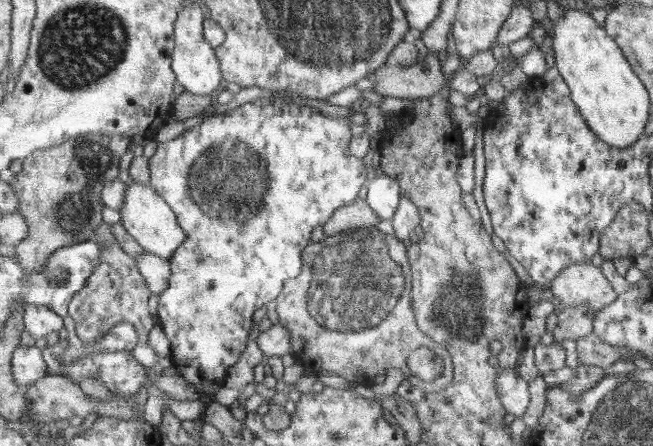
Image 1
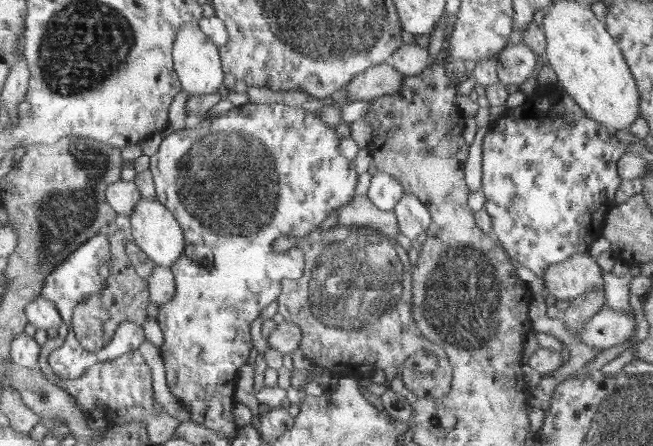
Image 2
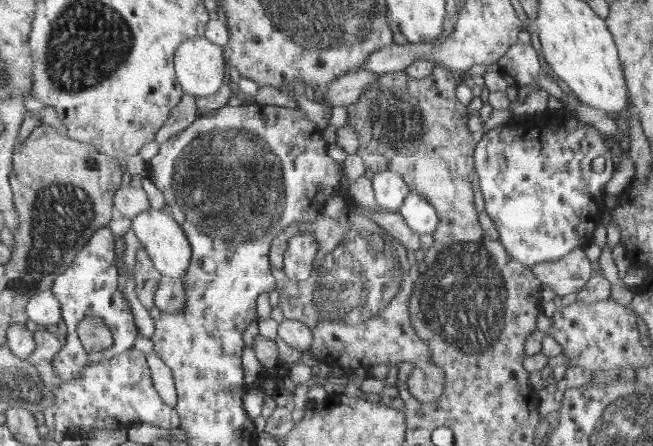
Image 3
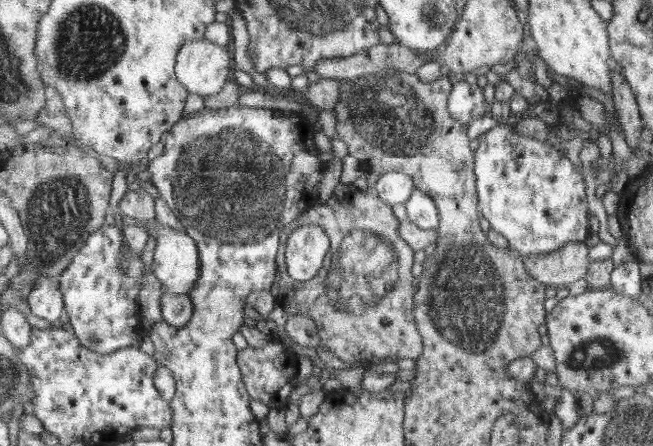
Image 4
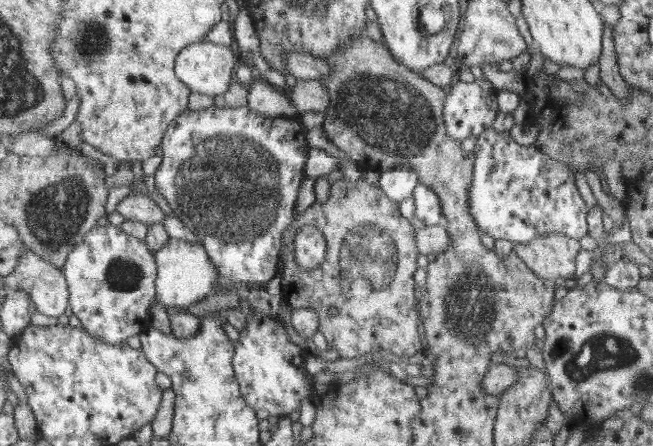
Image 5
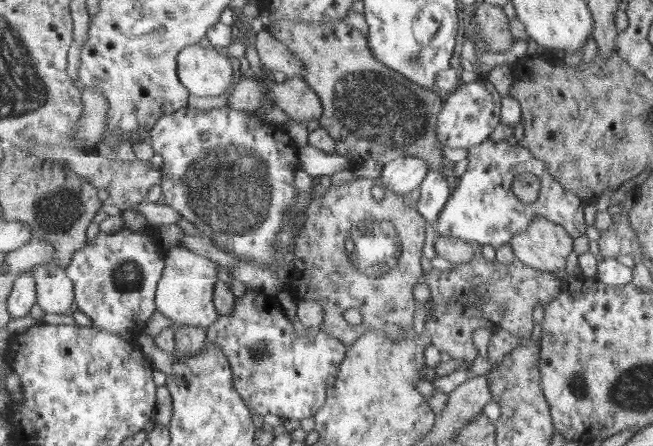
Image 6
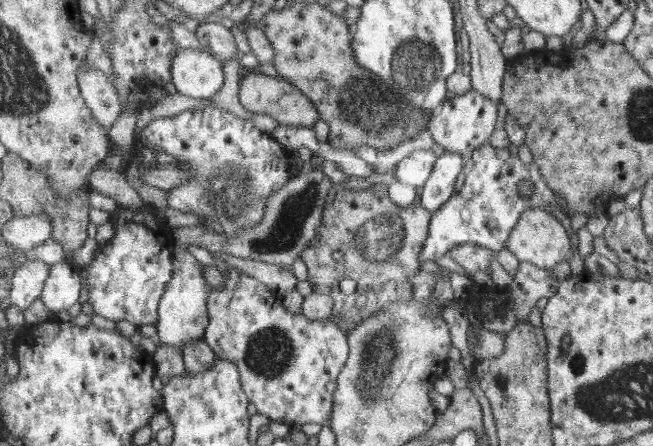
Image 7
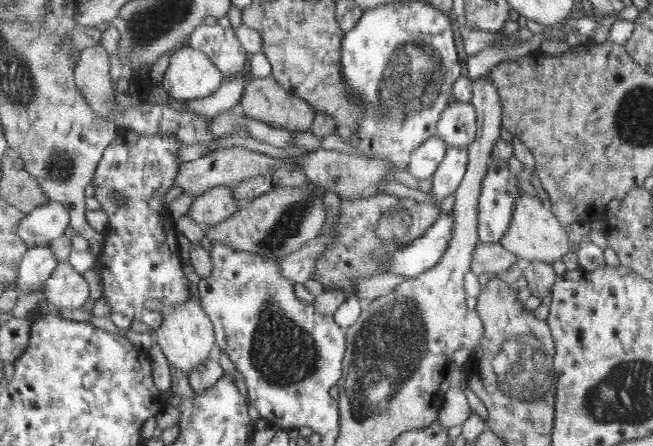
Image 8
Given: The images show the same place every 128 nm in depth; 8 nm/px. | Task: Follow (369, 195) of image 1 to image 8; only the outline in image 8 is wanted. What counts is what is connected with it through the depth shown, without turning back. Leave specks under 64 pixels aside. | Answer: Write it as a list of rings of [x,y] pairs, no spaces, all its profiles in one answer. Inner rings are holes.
[[[439,137],[429,138],[406,160],[409,162],[409,174],[420,180],[431,178],[446,158],[449,146]]]

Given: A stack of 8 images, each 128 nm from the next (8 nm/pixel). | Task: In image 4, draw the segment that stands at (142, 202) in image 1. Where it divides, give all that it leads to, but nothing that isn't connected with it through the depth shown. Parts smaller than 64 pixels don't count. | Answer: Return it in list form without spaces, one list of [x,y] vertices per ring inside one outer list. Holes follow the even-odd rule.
[[[120,214],[123,227],[139,226],[144,227],[155,240],[157,240],[157,248],[154,254],[153,272],[157,278],[163,283],[164,292],[175,292],[183,294],[191,294],[191,289],[195,287],[195,282],[201,275],[201,260],[197,241],[189,235],[185,230],[174,230],[169,226],[164,226],[158,220],[149,222],[140,222],[133,218]]]

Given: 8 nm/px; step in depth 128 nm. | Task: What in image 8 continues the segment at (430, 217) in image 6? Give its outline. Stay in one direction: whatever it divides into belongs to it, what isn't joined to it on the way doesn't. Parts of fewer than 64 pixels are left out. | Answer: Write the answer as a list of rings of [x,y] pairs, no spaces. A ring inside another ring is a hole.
[[[449,147],[446,158],[433,175],[431,191],[427,192],[430,202],[439,204],[447,196],[451,196],[460,187],[468,171],[468,150],[460,147]]]

